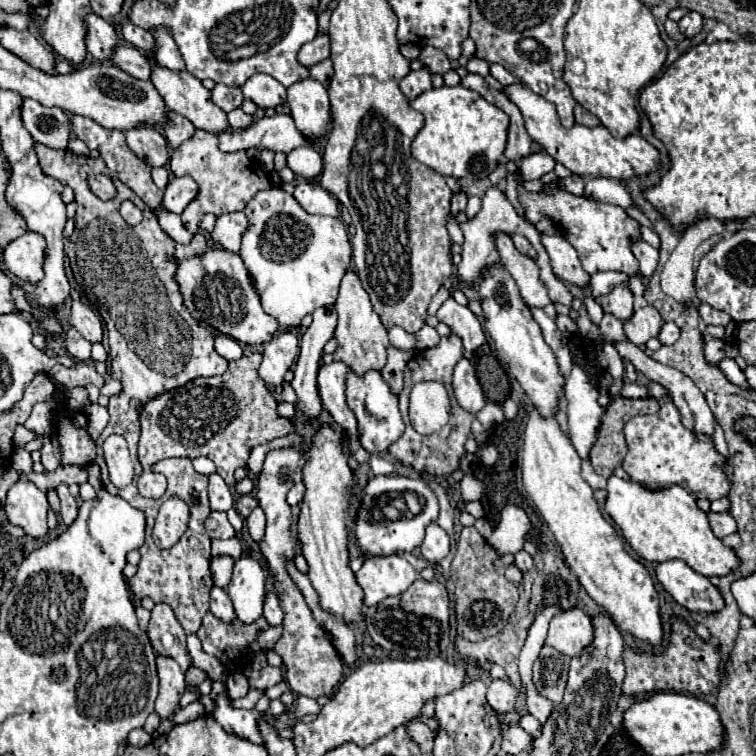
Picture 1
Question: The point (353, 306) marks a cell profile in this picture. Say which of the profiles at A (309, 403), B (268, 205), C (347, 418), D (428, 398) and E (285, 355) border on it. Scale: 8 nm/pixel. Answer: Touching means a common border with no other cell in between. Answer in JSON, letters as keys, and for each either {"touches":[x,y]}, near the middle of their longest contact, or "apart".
{"A":{"touches":[336,319]},"B":{"touches":[339,285]},"C":{"touches":[339,361]},"D":"apart","E":"apart"}

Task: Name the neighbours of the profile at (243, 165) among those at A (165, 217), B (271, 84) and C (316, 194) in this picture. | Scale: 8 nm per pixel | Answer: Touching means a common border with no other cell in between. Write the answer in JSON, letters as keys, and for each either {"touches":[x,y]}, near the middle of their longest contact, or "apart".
{"A":{"touches":[184,225]},"B":"apart","C":"apart"}

